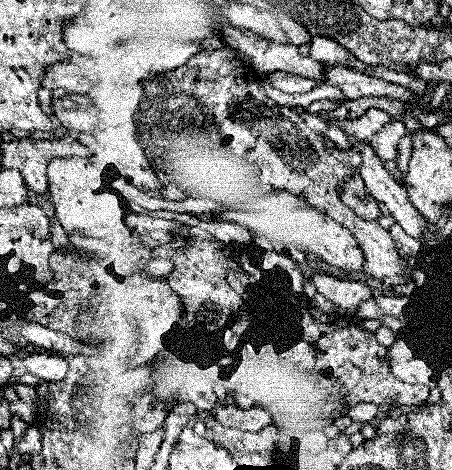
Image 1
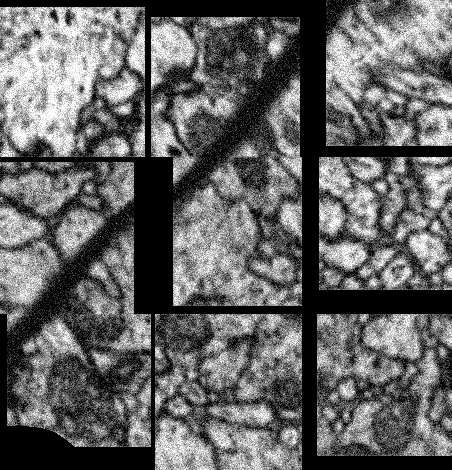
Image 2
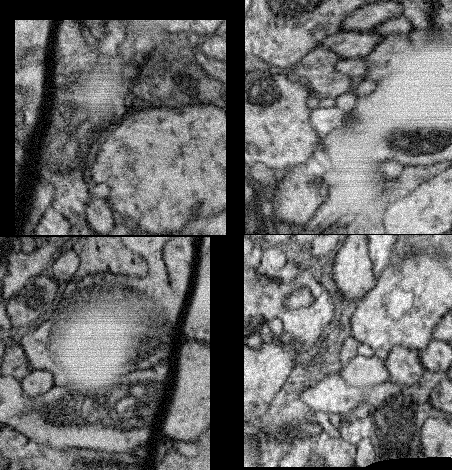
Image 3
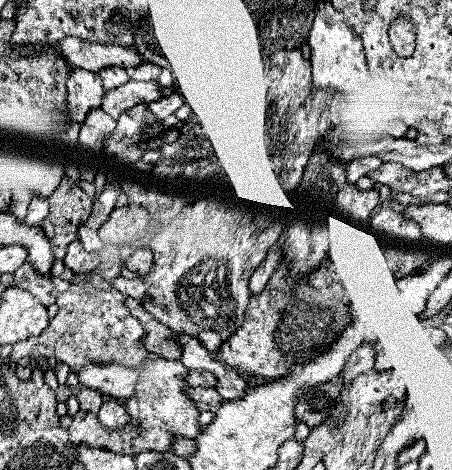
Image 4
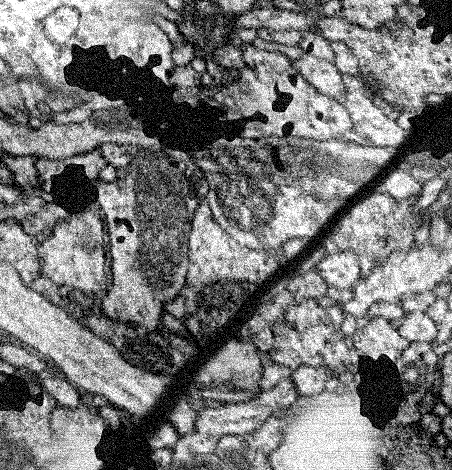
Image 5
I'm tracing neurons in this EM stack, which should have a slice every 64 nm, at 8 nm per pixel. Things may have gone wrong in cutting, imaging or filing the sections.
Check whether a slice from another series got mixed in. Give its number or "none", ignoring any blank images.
3

